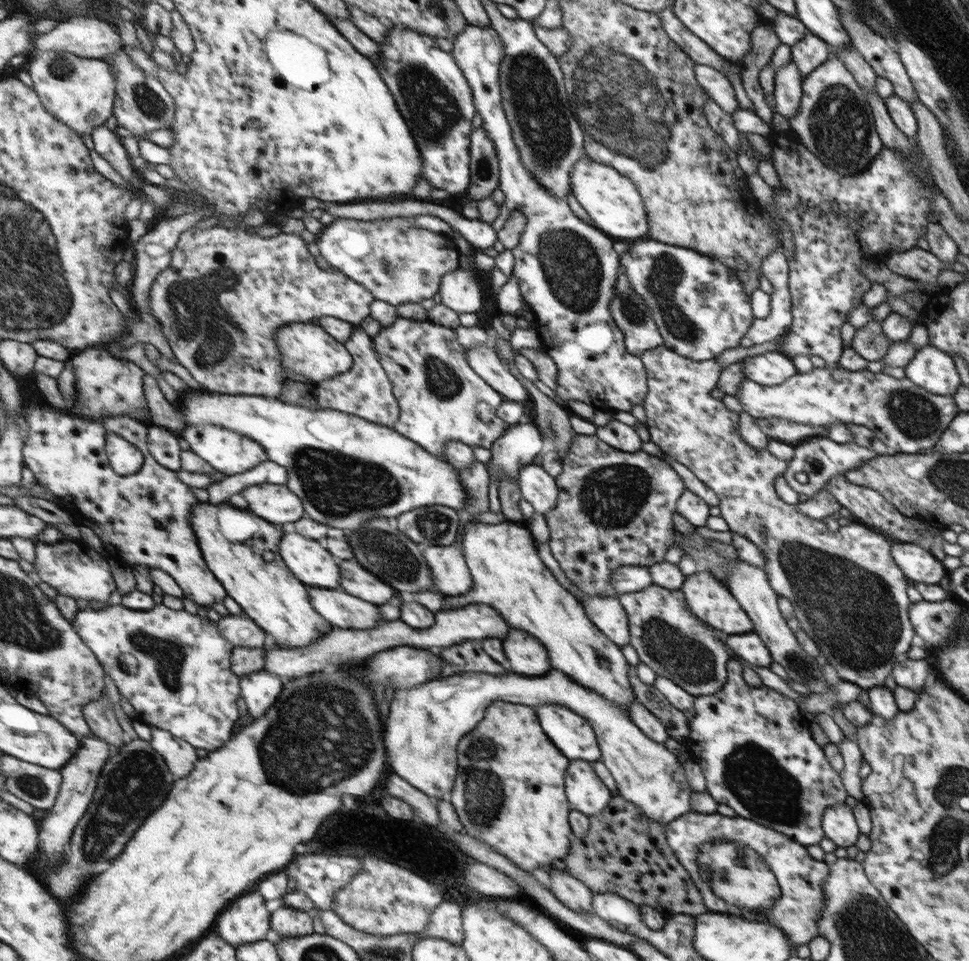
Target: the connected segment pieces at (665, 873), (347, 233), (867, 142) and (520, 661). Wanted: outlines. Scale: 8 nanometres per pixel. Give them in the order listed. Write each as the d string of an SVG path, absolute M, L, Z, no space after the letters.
M618 794L605 810L590 815L590 829L584 837L572 836L572 850L563 858L566 871L583 882L594 894L614 893L626 897L638 906L648 905L666 916L687 914L698 916L708 912L702 904L701 892L689 871L678 860L676 853L668 844L668 828L656 820L644 815L632 801Z
M382 217L374 220L341 218L318 235L321 252L330 264L365 286L374 298L398 306L420 303L440 292L445 274L458 269L458 250L452 238L414 228L408 218Z
M835 56L803 78L802 99L796 115L789 120L790 129L800 136L810 153L842 176L863 174L884 147L880 140L872 106L854 76Z
M511 629L505 637L504 649L514 672L542 676L550 670L546 646L524 630Z

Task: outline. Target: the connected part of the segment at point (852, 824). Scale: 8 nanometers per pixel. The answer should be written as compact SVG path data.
M846 803L832 805L825 810L824 831L837 847L847 848L856 842L858 834L858 825L852 814L852 807L846 806Z

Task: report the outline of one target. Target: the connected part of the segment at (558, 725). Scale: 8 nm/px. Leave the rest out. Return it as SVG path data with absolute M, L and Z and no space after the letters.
M540 706L538 716L542 716L542 728L554 736L554 744L558 744L570 760L601 760L596 730L592 730L582 716L564 706Z

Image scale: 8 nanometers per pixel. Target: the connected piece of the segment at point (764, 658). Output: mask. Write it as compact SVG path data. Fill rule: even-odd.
M753 632L730 635L727 638L727 642L730 642L730 648L734 649L734 652L742 660L746 660L753 666L766 667L770 666L773 661L765 642L760 640Z

